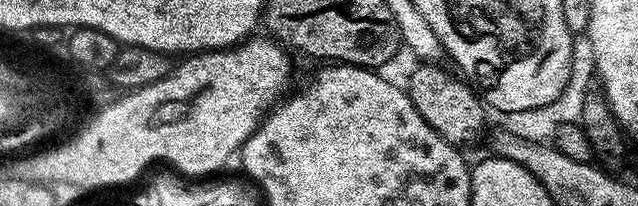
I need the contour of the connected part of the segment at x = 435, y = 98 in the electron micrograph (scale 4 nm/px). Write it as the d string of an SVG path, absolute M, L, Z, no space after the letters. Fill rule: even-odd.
M424 61L416 65L406 82L406 90L414 109L422 113L422 121L426 121L446 142L464 149L467 143L474 142L483 133L486 107L479 94L459 74L451 75L440 66L444 65L436 61Z

